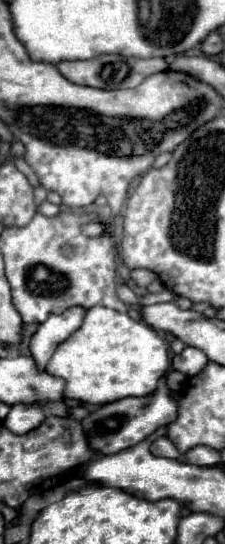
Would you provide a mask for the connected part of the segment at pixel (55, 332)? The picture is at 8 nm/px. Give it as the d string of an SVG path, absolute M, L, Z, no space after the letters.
M70 307L62 315L50 315L44 323L40 323L38 331L30 339L30 351L38 369L44 369L56 347L66 341L74 331L78 331L86 311L88 309L84 307Z

